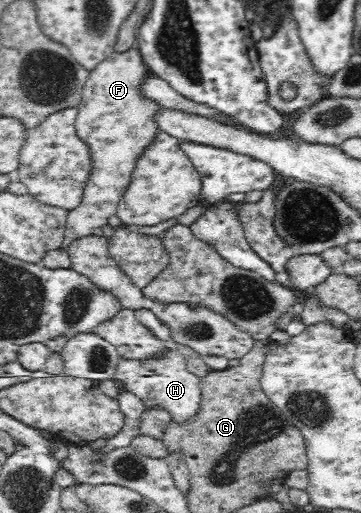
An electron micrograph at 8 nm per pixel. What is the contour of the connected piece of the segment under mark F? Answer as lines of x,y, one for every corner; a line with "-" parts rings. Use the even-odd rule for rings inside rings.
135,47
126,53
112,53
85,81
82,101
77,105
75,131
88,145
93,165
80,205
67,210
65,236
61,243
63,250
76,239
92,235
94,229
106,225
112,215
117,215
118,202
130,183
140,153
155,141
160,131
155,116
161,105
140,93
140,85
149,74

